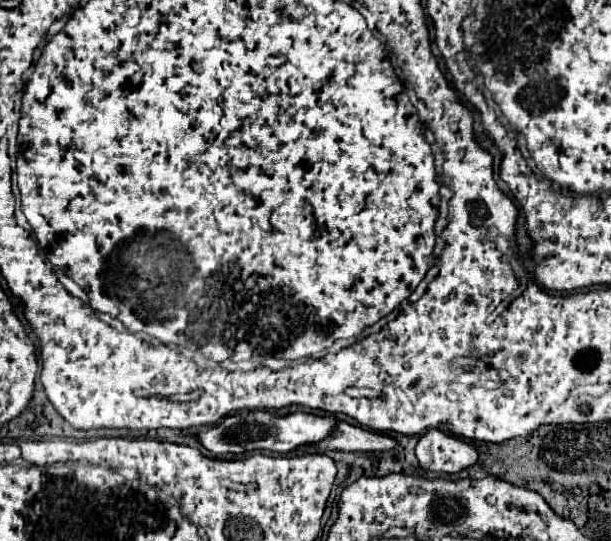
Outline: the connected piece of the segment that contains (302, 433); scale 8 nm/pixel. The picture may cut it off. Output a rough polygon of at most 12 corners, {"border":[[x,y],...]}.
{"border":[[303,411],[225,417],[197,433],[213,455],[289,453],[337,423]]}

